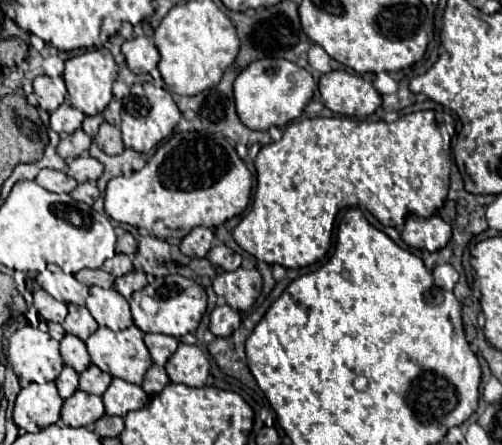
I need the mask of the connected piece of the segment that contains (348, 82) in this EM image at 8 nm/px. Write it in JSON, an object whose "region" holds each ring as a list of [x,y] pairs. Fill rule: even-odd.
{"region":[[[342,69],[320,77],[320,95],[328,109],[346,117],[368,117],[382,105],[372,83]]]}

